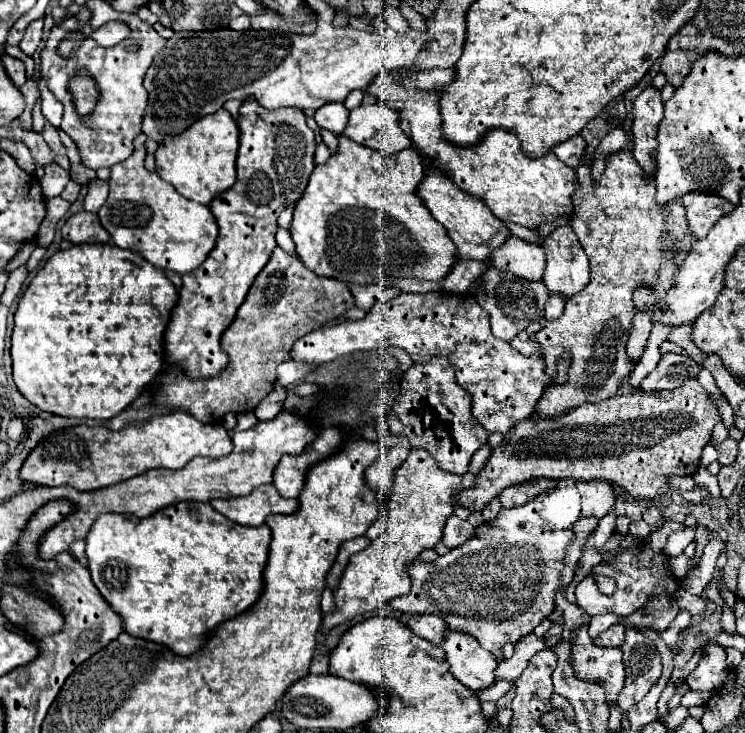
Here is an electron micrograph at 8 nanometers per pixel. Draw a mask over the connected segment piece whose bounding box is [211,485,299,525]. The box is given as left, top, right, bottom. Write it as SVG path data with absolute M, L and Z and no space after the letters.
M261 485L243 497L213 499L211 505L231 521L239 521L243 525L263 525L265 517L271 513L293 513L299 507L299 501L281 497L275 485Z

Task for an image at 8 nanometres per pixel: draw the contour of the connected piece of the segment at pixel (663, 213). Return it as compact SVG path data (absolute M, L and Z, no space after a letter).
M615 151L607 155L605 171L597 183L591 179L593 161L593 157L589 159L587 153L583 153L581 165L575 171L579 189L575 191L577 211L571 221L571 227L589 257L591 281L583 293L569 297L559 319L547 321L535 335L551 379L557 377L561 355L571 353L567 381L547 385L535 407L535 415L539 417L559 417L583 403L597 403L617 395L621 383L635 369L635 361L625 351L631 319L635 317L633 293L639 287L651 285L657 295L657 309L651 313L651 319L659 319L665 311L665 297L673 285L675 273L695 243L687 225L683 201L675 199L659 205L655 199L655 175L647 175L633 159L633 153Z

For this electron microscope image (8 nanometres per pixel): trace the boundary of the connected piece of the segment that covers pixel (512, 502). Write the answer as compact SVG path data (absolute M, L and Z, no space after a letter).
M545 477L527 481L527 483L521 483L521 485L511 485L511 487L507 487L507 489L501 491L499 501L501 501L501 505L505 509L519 507L519 505L525 505L527 501L531 501L531 497L537 497L543 491L555 489L555 485L557 485L555 479L545 479Z

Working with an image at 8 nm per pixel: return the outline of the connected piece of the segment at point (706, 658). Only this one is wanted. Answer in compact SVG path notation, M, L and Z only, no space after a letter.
M705 639L703 647L703 655L701 661L697 663L697 667L687 675L687 685L693 691L717 691L727 675L727 653L725 647L721 647L719 643Z

